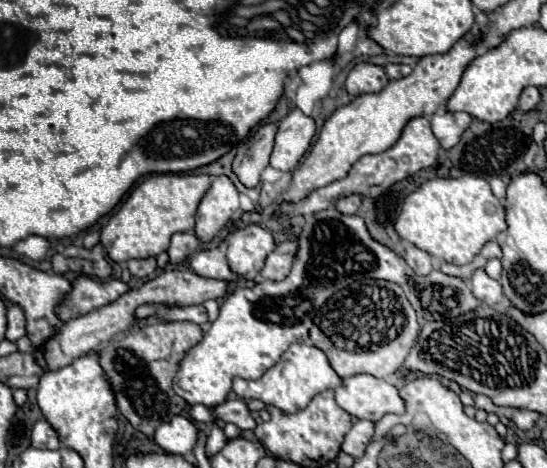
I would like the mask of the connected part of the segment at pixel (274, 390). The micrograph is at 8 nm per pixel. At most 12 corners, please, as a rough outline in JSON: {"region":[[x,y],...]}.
{"region":[[293,344],[233,392],[287,414],[341,378],[319,348]]}

